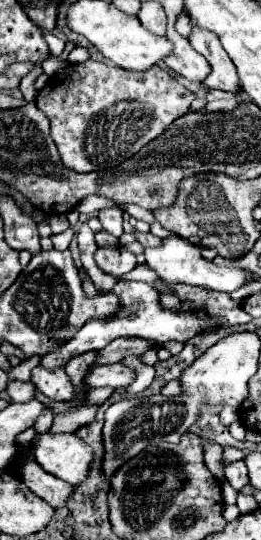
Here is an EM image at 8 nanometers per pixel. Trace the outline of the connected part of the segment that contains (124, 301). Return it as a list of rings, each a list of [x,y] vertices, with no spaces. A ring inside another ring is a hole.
[[[117,283],[113,289],[111,289],[113,295],[117,295],[119,299],[119,311],[111,317],[105,317],[105,319],[89,319],[73,339],[61,343],[59,347],[55,347],[53,351],[45,353],[41,357],[41,367],[53,371],[57,367],[63,367],[71,357],[75,355],[81,355],[85,351],[101,351],[103,347],[107,347],[113,339],[117,337],[145,337],[145,339],[151,339],[155,343],[165,343],[165,341],[187,341],[191,339],[193,335],[197,335],[199,331],[203,331],[207,325],[209,327],[215,327],[219,325],[215,319],[199,319],[195,309],[189,305],[189,303],[183,303],[181,311],[175,311],[175,309],[163,309],[159,305],[159,293],[147,285],[147,283]]]

